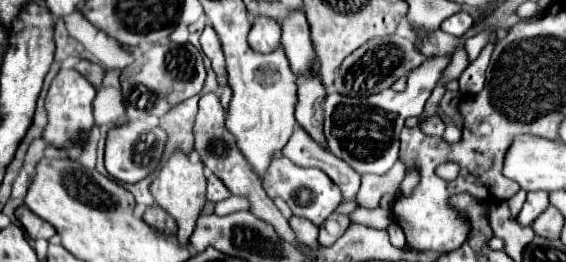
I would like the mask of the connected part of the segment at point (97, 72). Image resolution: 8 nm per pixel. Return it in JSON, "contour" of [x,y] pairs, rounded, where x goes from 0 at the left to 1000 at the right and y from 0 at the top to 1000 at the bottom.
{"contour":[[[140,233],[136,248],[133,248],[133,263],[150,294],[150,302],[157,302],[168,332],[171,324],[178,324],[178,309],[182,309],[182,263],[175,256],[175,248],[168,248],[168,240],[161,240],[161,233]]]}

